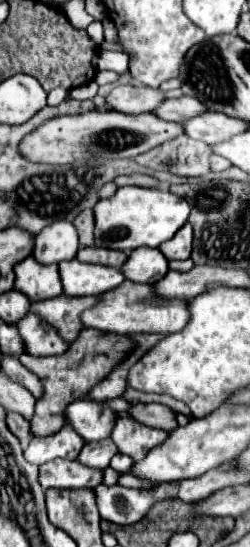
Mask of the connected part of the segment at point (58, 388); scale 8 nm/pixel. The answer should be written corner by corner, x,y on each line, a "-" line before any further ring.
84,328
76,342
70,344
68,352
60,356
30,356
22,354
20,362
34,372
42,384
44,384
44,396
36,402
34,420
30,422
30,428
34,436
50,436
52,432
58,432
66,424
66,406
80,396
84,398
100,380
104,380
132,350
136,348
136,342
128,336
118,336
110,332
102,332
96,328

